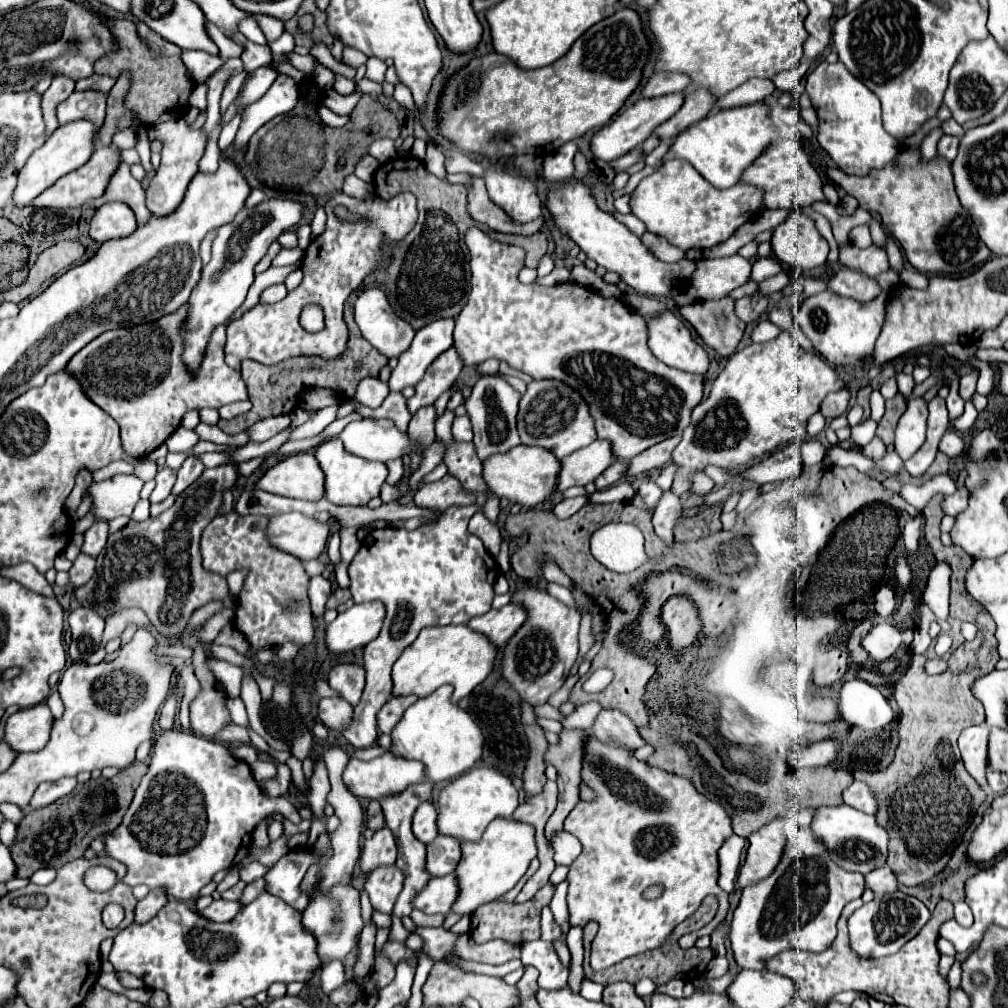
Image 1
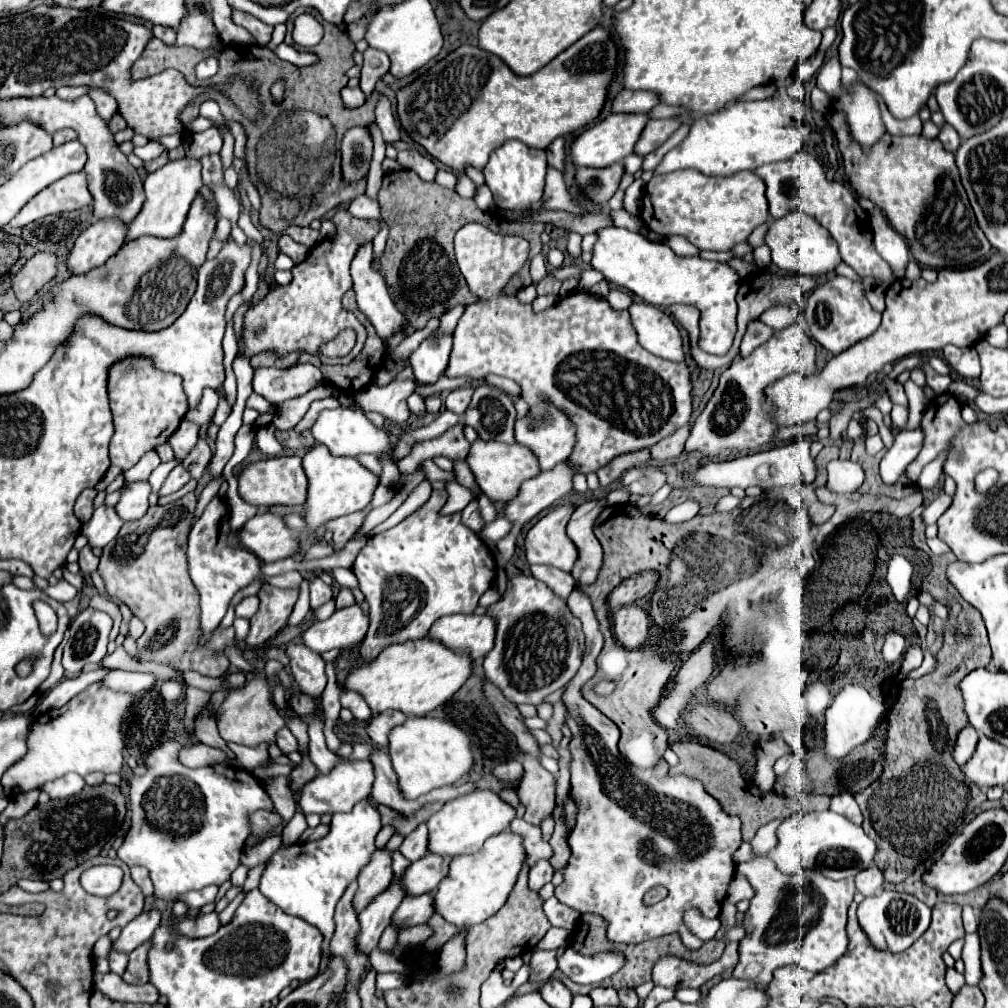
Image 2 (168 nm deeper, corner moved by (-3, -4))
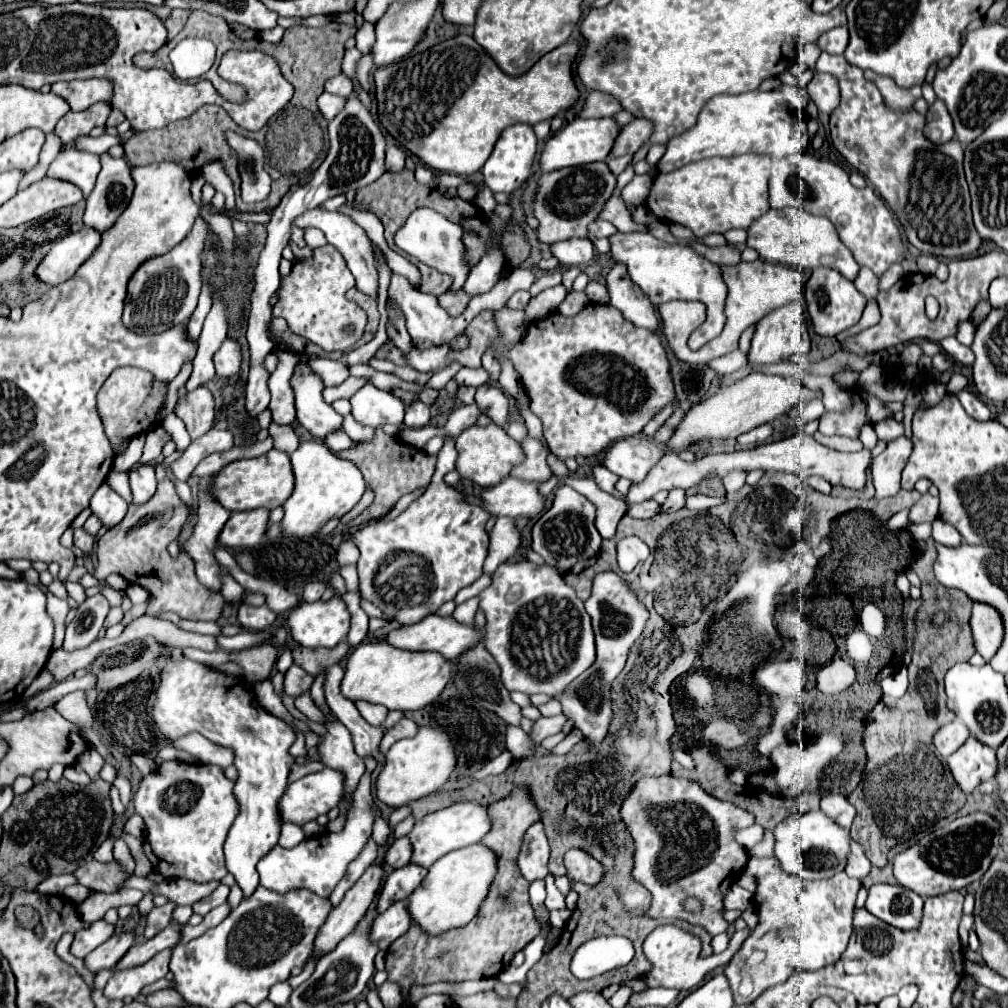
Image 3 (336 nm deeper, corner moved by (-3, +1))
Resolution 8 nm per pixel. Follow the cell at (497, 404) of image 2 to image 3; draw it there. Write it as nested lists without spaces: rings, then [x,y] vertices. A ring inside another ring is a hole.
[[[480,385],[476,389],[476,405],[484,415],[492,419],[492,423],[504,427],[508,423],[508,409],[510,401],[500,387],[494,385]]]

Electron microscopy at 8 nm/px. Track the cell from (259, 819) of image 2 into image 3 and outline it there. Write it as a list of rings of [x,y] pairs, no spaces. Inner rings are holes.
[[[186,657],[178,663],[168,663],[162,669],[152,717],[170,741],[198,731],[212,743],[234,749],[234,765],[240,773],[234,795],[240,805],[240,815],[230,827],[224,855],[226,867],[236,877],[244,897],[252,895],[252,889],[258,887],[256,863],[278,843],[280,837],[280,799],[288,787],[288,771],[294,763],[288,749],[294,743],[296,733],[258,705],[254,691],[244,685],[244,679],[232,679],[230,675],[218,673]]]

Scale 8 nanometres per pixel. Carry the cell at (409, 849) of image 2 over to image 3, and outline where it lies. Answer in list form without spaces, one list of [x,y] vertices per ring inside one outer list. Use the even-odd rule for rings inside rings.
[[[400,837],[400,839],[394,839],[394,843],[388,847],[384,865],[398,869],[408,865],[410,859],[412,859],[412,843],[408,837]]]

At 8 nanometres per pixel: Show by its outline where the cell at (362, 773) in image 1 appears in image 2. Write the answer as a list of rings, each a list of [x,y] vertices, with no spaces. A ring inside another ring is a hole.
[[[368,760],[362,762],[348,762],[348,764],[336,764],[332,772],[318,774],[314,780],[310,780],[300,794],[300,810],[304,814],[334,814],[334,812],[350,812],[354,804],[366,796],[370,796],[374,782],[372,764]]]

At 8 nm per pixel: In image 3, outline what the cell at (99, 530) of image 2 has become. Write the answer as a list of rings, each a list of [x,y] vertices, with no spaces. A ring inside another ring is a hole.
[[[102,483],[102,487],[98,487],[98,491],[90,499],[90,509],[100,519],[102,527],[112,529],[124,519],[128,503],[120,495],[116,495],[106,483]]]

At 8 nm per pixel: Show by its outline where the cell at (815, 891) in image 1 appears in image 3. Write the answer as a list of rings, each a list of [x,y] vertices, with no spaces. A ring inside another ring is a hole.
[[[750,857],[744,873],[758,879],[754,893],[758,925],[724,969],[736,1005],[752,1003],[768,987],[784,983],[792,971],[820,969],[836,963],[852,935],[852,911],[860,889],[860,881],[846,873],[836,873],[820,881],[798,879],[782,871],[774,859]]]

